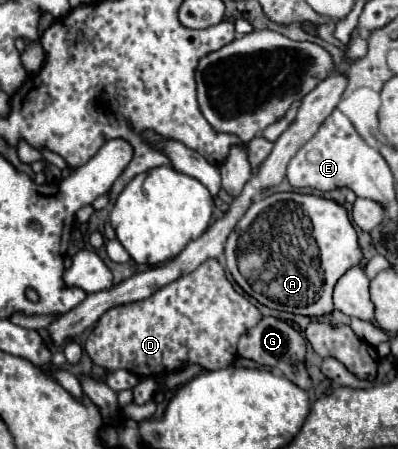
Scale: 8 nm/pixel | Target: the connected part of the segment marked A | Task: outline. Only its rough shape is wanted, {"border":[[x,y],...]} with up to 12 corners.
{"border":[[255,201],[225,243],[237,285],[319,317],[361,263],[347,211]]}

